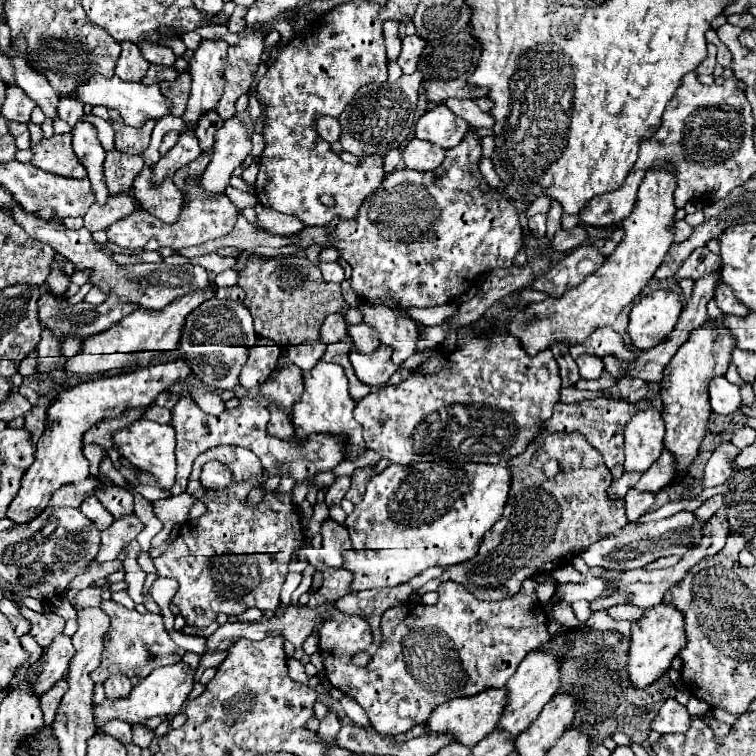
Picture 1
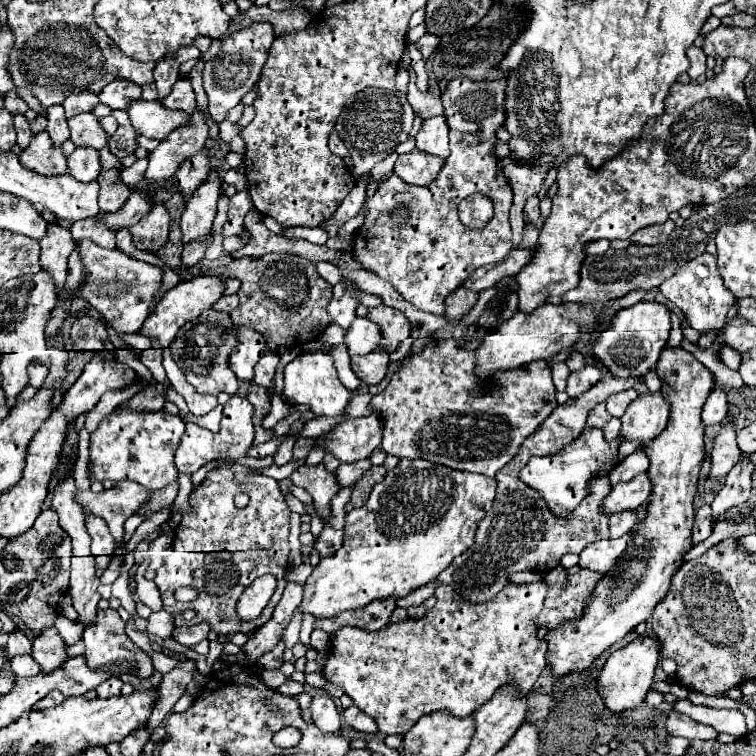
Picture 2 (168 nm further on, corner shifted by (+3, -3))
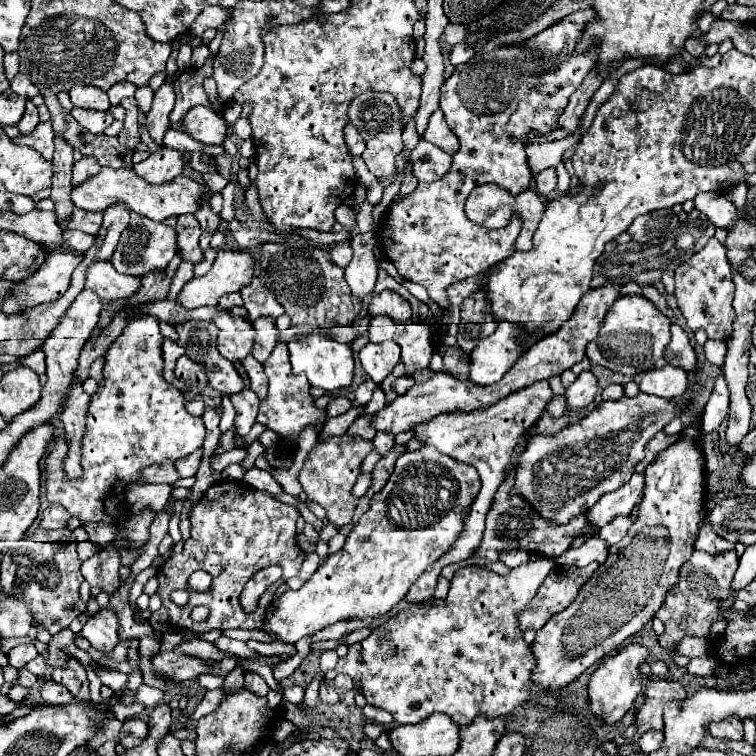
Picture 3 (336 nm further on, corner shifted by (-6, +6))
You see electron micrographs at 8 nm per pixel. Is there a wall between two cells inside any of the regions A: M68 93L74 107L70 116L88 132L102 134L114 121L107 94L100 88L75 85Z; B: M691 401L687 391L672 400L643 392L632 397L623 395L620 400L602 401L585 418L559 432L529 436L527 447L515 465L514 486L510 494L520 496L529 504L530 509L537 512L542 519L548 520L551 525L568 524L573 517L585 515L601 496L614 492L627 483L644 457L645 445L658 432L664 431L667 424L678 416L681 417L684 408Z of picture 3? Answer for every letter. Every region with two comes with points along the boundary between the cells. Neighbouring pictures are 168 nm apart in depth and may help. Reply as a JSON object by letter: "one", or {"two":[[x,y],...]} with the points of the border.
{"A":{"two":[[74,107],[91,109],[108,110]]},"B":"one"}

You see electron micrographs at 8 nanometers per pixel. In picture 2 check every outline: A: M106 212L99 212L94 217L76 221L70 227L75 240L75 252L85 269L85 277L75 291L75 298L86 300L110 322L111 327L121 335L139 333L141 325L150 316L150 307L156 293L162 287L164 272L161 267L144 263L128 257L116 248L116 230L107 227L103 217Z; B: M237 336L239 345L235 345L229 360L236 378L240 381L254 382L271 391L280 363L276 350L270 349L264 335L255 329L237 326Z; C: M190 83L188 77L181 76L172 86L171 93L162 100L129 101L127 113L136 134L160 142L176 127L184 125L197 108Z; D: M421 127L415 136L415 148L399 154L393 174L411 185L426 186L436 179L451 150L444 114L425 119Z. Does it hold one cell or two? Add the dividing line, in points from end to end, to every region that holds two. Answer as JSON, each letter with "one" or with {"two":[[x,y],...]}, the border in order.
{"A":{"two":[[76,241],[81,237],[86,237],[99,246],[110,249],[115,248]]},"B":{"two":[[269,349],[255,363],[253,381]]},"C":{"two":[[161,100],[169,108],[181,109],[189,114]]},"D":{"two":[[415,148],[430,154],[436,154],[444,159]]}}

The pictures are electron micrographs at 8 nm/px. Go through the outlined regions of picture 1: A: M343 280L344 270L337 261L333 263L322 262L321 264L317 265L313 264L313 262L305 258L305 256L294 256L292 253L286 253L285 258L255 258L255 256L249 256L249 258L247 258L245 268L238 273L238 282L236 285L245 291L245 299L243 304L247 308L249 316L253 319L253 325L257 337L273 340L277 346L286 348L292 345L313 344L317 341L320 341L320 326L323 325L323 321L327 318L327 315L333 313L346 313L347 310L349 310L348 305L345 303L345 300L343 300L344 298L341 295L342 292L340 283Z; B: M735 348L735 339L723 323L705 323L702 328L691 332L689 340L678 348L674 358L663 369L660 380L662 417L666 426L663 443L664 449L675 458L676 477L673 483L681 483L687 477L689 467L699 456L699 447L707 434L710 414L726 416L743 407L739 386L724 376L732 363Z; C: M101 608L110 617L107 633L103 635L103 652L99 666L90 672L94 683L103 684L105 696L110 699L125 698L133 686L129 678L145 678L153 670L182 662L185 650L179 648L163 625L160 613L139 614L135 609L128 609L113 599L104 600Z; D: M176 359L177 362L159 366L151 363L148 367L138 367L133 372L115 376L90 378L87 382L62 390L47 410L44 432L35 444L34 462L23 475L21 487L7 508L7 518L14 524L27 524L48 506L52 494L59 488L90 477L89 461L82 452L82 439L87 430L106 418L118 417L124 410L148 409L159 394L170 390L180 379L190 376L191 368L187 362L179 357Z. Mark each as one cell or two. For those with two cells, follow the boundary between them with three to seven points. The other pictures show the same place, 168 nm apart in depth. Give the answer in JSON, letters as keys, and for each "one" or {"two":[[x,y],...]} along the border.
{"A":{"two":[[318,265],[322,278],[325,281],[339,283]]},"B":{"two":[[723,376],[716,376],[707,387],[708,401],[712,412]]},"C":{"two":[[129,677],[122,673],[116,673],[110,675],[101,683]]},"D":"one"}

